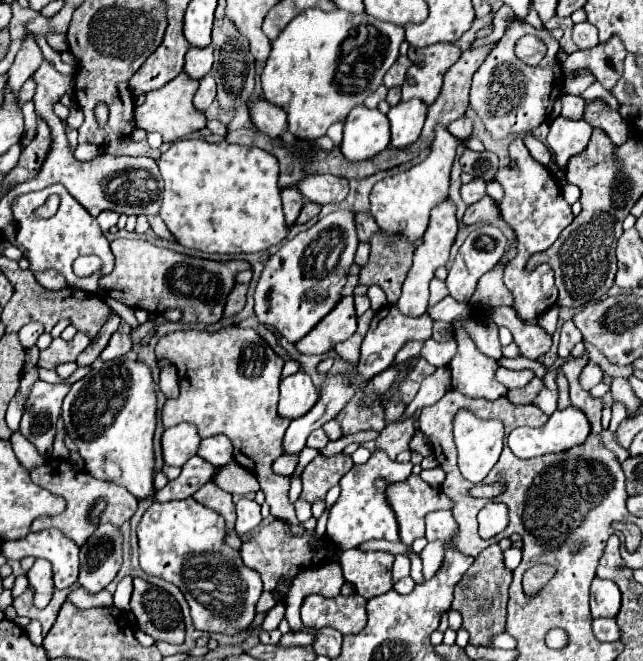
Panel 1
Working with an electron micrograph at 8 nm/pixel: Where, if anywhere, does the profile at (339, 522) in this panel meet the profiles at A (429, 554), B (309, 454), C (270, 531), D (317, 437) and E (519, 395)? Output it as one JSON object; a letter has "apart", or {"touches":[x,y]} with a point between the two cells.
{"A":"apart","B":"apart","C":{"touches":[332,540]},"D":"apart","E":"apart"}

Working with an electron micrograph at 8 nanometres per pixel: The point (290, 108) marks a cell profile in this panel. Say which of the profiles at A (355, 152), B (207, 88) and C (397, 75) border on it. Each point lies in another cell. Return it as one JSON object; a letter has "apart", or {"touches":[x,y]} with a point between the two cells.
{"A":{"touches":[352,108]},"B":"apart","C":{"touches":[388,69]}}

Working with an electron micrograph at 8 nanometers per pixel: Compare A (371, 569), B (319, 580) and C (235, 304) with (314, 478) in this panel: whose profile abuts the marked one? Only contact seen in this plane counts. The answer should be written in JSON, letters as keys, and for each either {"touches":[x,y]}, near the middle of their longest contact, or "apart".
{"A":"apart","B":"apart","C":"apart"}

